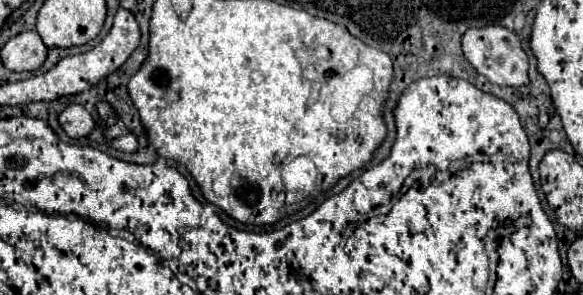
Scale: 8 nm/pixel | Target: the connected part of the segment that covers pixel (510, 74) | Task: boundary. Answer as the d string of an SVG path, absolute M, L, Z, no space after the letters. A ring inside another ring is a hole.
M502 26L470 28L462 36L462 52L478 74L486 76L498 86L524 86L528 84L528 58L520 46L520 38Z

